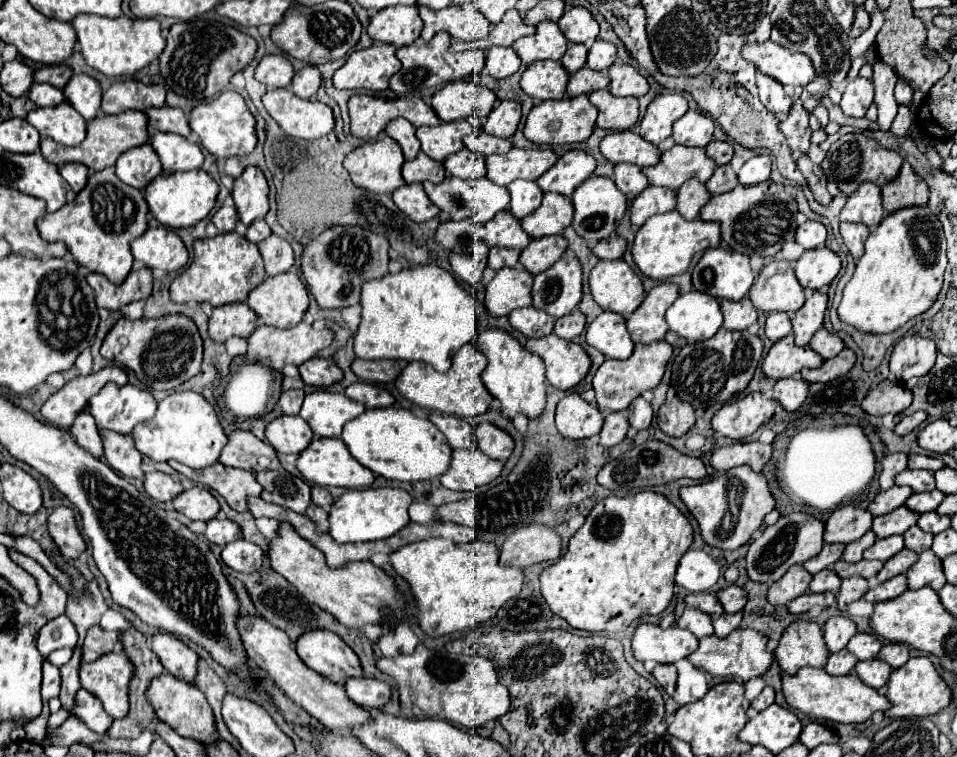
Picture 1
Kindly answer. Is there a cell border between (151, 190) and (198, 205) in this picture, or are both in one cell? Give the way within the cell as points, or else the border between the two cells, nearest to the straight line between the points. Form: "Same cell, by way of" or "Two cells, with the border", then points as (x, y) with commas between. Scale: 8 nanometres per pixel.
Same cell, by way of (175, 199)

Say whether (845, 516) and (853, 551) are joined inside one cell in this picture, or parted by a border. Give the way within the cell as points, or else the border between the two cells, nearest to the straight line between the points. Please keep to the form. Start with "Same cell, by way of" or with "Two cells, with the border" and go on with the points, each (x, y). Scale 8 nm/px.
Two cells, with the border (845, 544), (853, 543), (857, 540), (860, 540), (860, 537), (863, 537), (869, 530), (871, 530)

